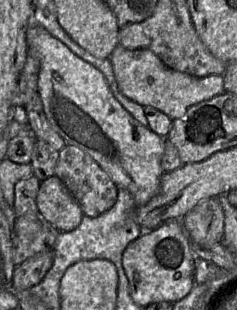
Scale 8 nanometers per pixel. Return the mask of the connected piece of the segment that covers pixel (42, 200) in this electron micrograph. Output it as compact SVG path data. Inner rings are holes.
M57 176L40 183L36 203L41 219L60 232L77 228L84 215L77 200Z

